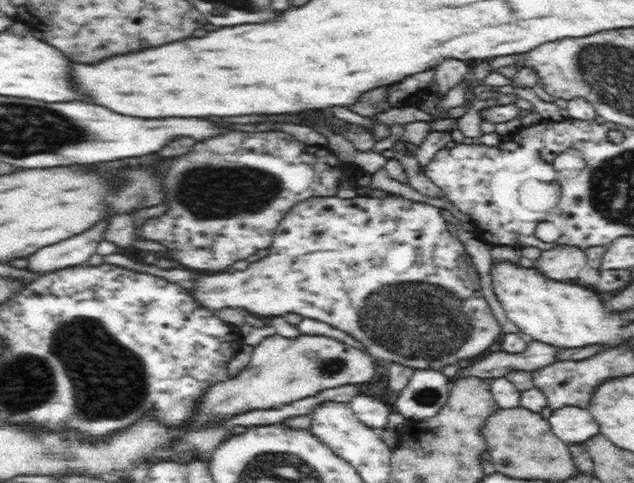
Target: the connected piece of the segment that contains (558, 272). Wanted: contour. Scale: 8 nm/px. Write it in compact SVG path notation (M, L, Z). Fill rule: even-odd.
M557 246L542 251L534 267L549 281L565 282L578 279L581 269L589 263L582 247Z

